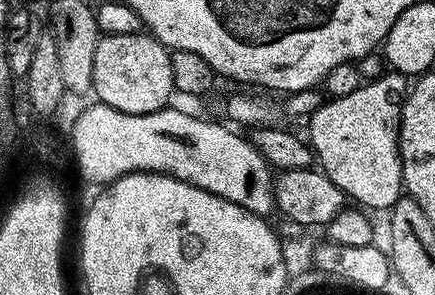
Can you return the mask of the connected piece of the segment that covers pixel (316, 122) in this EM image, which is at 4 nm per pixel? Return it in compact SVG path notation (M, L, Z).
M391 69L387 73L388 75L383 75L348 95L339 95L336 99L328 98L309 116L309 142L323 174L329 177L329 181L333 181L333 185L337 185L337 189L344 191L348 200L355 202L356 199L360 208L372 207L372 212L375 213L383 213L392 208L405 191L399 156L399 108L409 79L396 70Z

